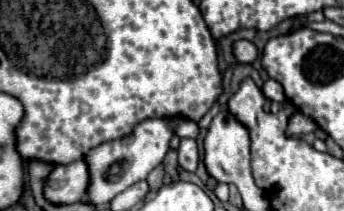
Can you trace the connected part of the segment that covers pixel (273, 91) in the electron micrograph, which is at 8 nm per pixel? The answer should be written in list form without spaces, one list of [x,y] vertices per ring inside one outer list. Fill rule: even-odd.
[[[266,80],[264,86],[262,86],[262,94],[264,94],[268,100],[276,100],[276,102],[284,102],[284,100],[286,100],[284,90],[282,90],[282,86],[280,86],[276,80]]]

